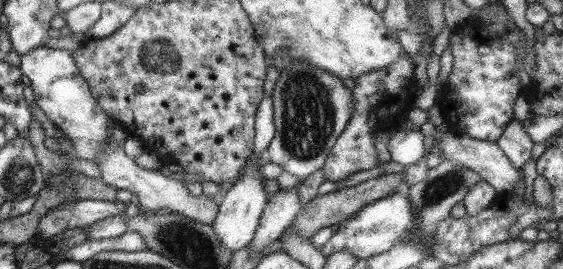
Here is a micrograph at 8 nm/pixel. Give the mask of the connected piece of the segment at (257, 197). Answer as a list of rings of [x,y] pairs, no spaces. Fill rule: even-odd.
[[[247,165],[247,169],[243,167],[239,171],[239,175],[235,177],[235,185],[231,189],[227,189],[223,201],[219,203],[219,211],[217,211],[217,217],[211,227],[215,231],[215,237],[221,241],[221,247],[227,249],[229,253],[235,253],[235,251],[247,247],[255,237],[261,213],[269,201],[265,189],[263,189],[263,181],[265,179],[259,173],[259,165]]]

